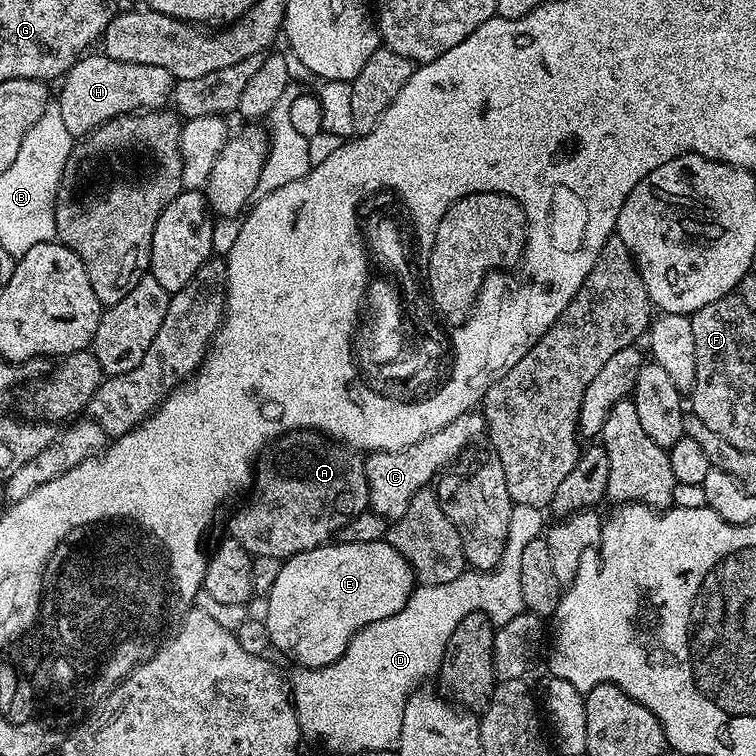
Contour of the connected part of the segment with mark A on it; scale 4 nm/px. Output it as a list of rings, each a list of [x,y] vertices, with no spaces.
[[[301,430],[281,436],[257,459],[254,465],[254,487],[251,489],[252,501],[242,505],[229,518],[227,535],[237,540],[252,557],[278,558],[281,562],[306,550],[322,547],[356,515],[369,511],[364,462],[363,455],[318,432]]]

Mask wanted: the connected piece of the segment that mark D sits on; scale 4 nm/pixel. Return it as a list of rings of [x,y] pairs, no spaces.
[[[513,504],[510,510],[510,526],[508,537],[505,538],[505,550],[501,556],[500,564],[492,571],[475,571],[465,570],[462,574],[458,574],[458,578],[454,578],[454,582],[444,582],[442,584],[420,584],[413,587],[410,598],[406,602],[406,606],[402,606],[402,610],[398,610],[398,614],[390,614],[390,618],[382,618],[378,622],[374,622],[370,626],[366,626],[362,630],[358,630],[354,634],[354,638],[346,646],[346,650],[342,654],[342,658],[338,658],[330,666],[322,666],[321,668],[301,668],[295,669],[296,673],[290,676],[290,691],[292,693],[292,702],[296,706],[296,717],[298,718],[298,726],[301,733],[305,737],[308,736],[312,740],[317,740],[320,744],[325,744],[332,752],[380,752],[383,748],[388,748],[397,743],[402,730],[402,716],[404,707],[408,701],[408,697],[425,683],[424,680],[428,675],[435,673],[440,667],[446,646],[450,642],[450,634],[454,634],[454,630],[458,626],[458,622],[462,622],[462,618],[466,618],[475,612],[481,612],[483,616],[488,617],[493,625],[503,626],[506,622],[510,622],[510,618],[514,618],[519,612],[525,611],[524,599],[522,598],[522,549],[526,547],[526,542],[531,540],[539,540],[545,535],[546,523],[544,524],[545,509],[538,506],[522,506],[521,504]]]

